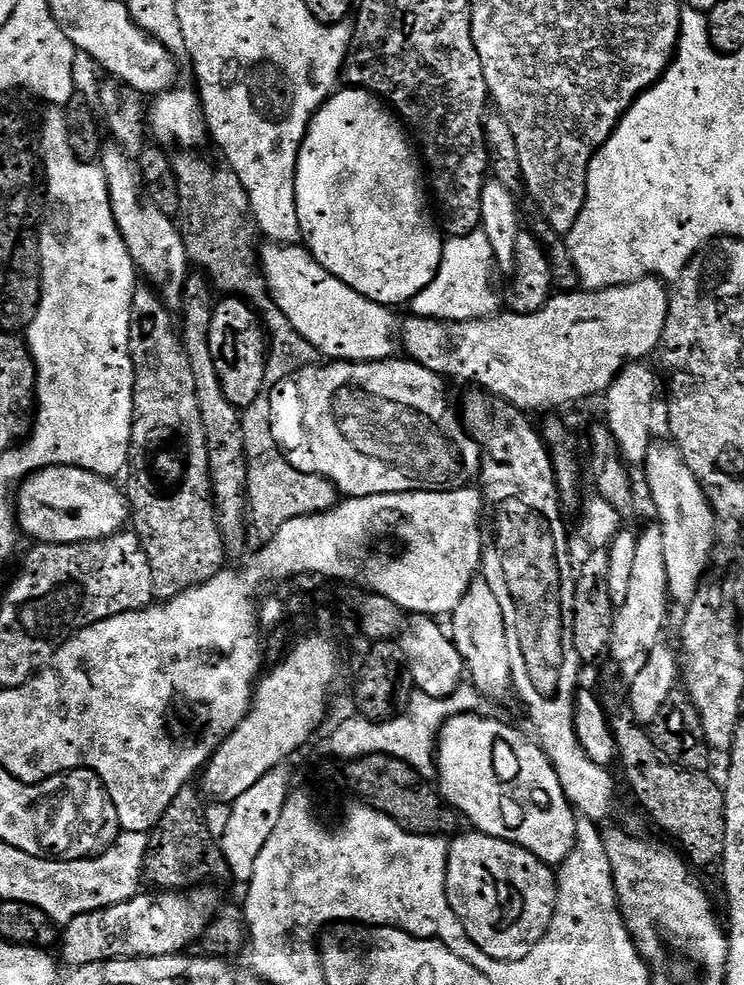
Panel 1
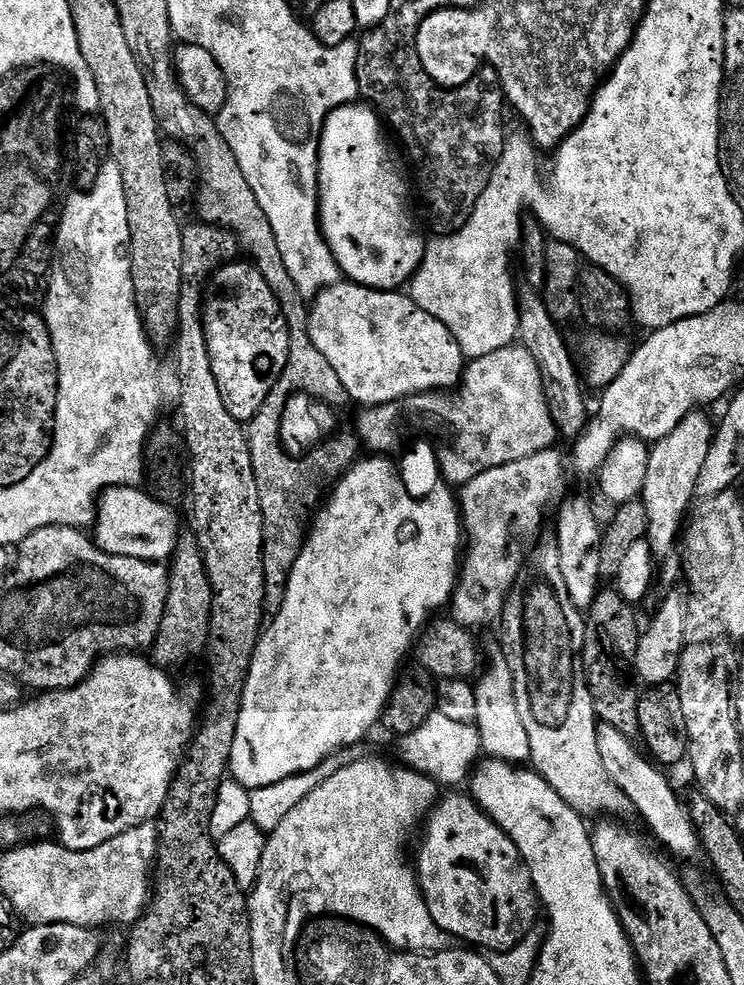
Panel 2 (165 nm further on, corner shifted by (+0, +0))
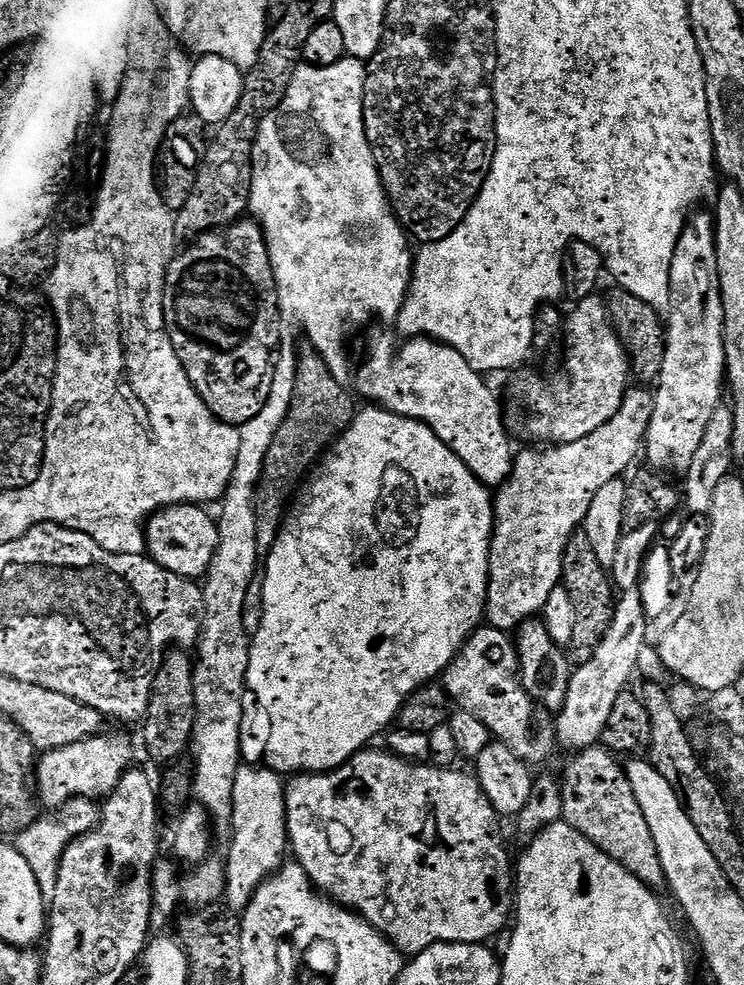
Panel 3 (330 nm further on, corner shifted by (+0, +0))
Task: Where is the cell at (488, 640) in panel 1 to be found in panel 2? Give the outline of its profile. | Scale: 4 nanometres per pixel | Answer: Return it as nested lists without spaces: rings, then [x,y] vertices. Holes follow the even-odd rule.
[[[496,654],[489,664],[487,661],[486,670],[479,673],[474,687],[478,702],[475,727],[481,736],[483,755],[517,766],[531,761],[530,738],[526,734],[526,726],[522,726],[522,717],[518,714],[518,702],[514,698],[514,674],[510,674],[510,666],[504,661],[503,655]]]

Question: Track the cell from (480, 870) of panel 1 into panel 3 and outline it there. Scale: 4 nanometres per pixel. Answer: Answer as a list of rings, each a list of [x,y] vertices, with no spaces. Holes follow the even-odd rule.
[[[387,750],[357,752],[340,768],[323,774],[296,774],[287,781],[284,805],[288,811],[288,843],[291,855],[306,870],[317,892],[337,904],[355,910],[367,924],[373,924],[401,954],[409,957],[425,952],[435,944],[484,944],[504,927],[509,927],[514,916],[514,860],[508,857],[508,848],[500,837],[498,813],[486,798],[475,775],[458,772],[455,767],[439,768],[428,762],[413,762]]]

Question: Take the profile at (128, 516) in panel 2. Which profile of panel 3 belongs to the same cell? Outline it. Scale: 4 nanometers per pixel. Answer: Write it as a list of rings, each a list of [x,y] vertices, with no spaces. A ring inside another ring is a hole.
[[[175,504],[151,517],[146,525],[151,559],[179,576],[207,577],[216,548],[220,544],[220,529],[217,521],[213,517],[211,520],[204,511],[203,507],[195,504]]]

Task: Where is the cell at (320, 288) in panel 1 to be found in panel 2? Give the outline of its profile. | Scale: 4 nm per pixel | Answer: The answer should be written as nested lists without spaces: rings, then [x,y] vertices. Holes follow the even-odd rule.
[[[351,282],[331,284],[314,297],[308,314],[308,333],[314,346],[318,346],[322,353],[322,358],[334,366],[338,382],[342,382],[348,391],[349,401],[357,400],[360,406],[389,404],[423,392],[455,389],[466,367],[465,354],[454,334],[450,334],[450,330],[446,330],[438,318],[426,314],[422,306],[412,301],[411,295],[400,290],[379,292],[377,288],[364,288],[361,284]]]

